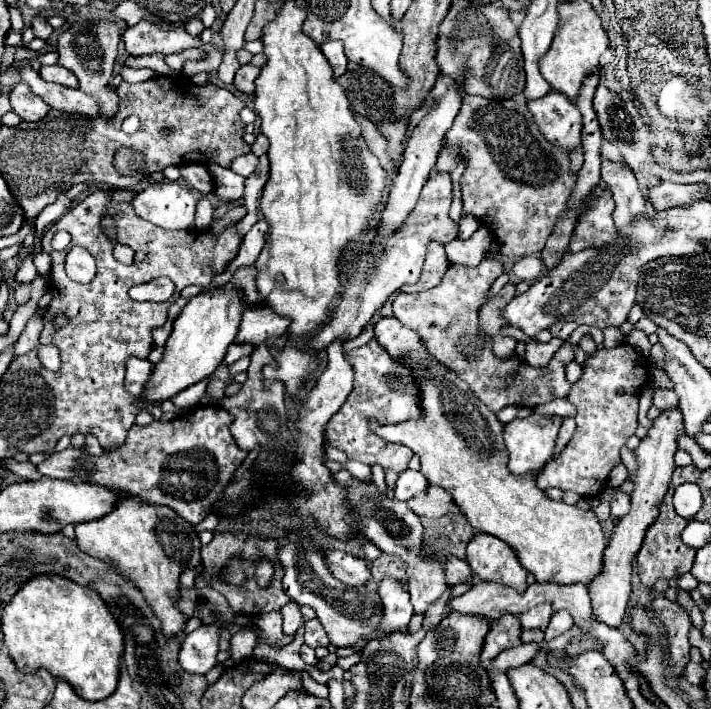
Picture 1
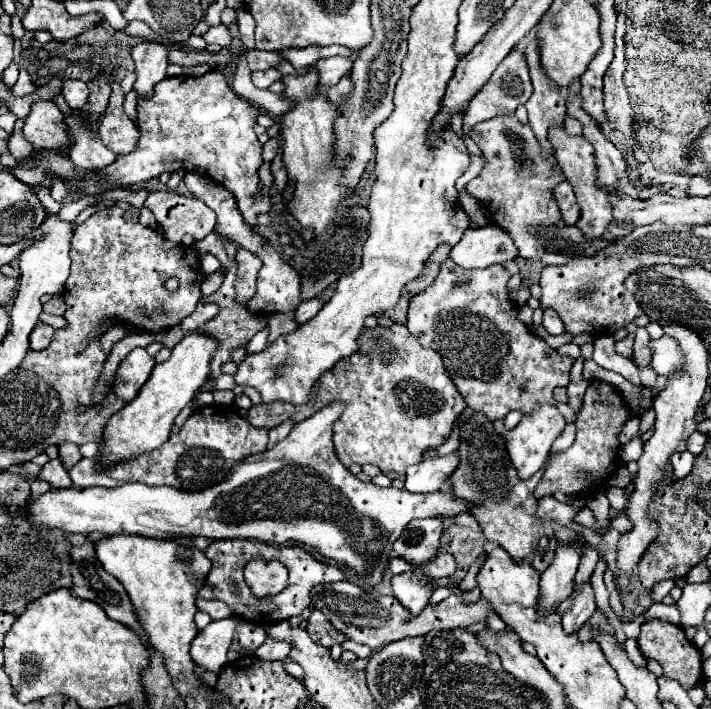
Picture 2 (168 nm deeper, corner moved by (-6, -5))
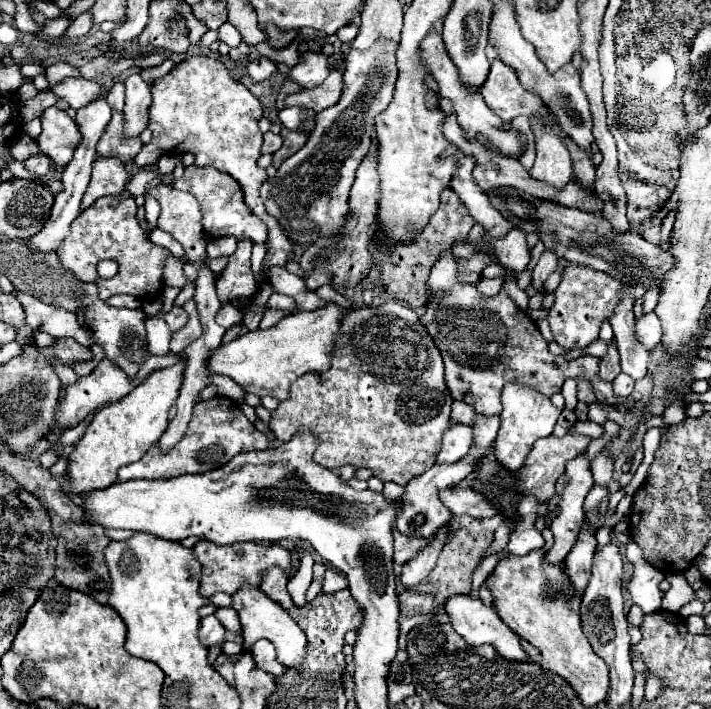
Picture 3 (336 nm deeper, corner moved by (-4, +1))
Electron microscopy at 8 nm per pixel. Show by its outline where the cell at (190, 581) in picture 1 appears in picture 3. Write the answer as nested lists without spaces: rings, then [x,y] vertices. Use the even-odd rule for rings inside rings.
[[[218,607],[214,615],[222,621],[222,625],[224,625],[228,631],[232,631],[232,633],[242,633],[238,613],[236,613],[232,607]]]

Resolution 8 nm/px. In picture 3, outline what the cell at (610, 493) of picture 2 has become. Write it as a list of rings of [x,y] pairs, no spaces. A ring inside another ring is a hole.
[[[600,451],[600,455],[592,461],[592,475],[596,485],[608,487],[612,481],[612,461],[606,451]]]

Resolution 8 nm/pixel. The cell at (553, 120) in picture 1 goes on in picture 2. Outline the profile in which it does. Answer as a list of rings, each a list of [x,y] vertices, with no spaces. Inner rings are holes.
[[[552,127],[550,131],[550,141],[556,149],[556,159],[558,165],[566,177],[566,181],[574,187],[574,195],[578,199],[578,205],[582,209],[582,217],[576,223],[576,227],[584,233],[586,239],[596,239],[596,237],[604,237],[606,235],[606,227],[612,221],[612,205],[608,203],[608,193],[600,191],[594,185],[596,179],[596,163],[594,163],[594,151],[590,147],[590,143],[586,143],[580,135],[570,137],[564,127]]]

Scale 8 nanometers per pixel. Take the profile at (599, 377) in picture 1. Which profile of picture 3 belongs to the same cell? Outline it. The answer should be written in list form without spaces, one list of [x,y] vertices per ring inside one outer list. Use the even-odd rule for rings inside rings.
[[[574,425],[568,429],[568,433],[566,433],[564,437],[538,439],[538,441],[534,443],[534,449],[530,451],[530,457],[526,459],[526,465],[516,473],[516,477],[518,477],[518,489],[522,489],[524,495],[536,497],[540,503],[544,503],[546,499],[552,499],[554,483],[556,483],[556,479],[564,473],[564,465],[566,465],[570,459],[582,455],[590,441],[592,441],[590,437],[576,435],[576,433],[574,433]]]

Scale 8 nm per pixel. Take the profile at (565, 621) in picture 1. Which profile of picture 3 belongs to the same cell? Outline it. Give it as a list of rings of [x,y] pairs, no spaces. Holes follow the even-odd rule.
[[[588,521],[582,527],[582,533],[578,535],[578,541],[574,549],[568,553],[564,565],[566,565],[566,575],[570,577],[570,583],[576,593],[584,593],[584,589],[590,583],[590,569],[592,569],[592,559],[594,559],[594,549],[596,549],[596,537],[594,531],[588,527]]]

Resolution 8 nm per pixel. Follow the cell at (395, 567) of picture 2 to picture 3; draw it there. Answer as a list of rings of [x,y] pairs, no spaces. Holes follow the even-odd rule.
[[[394,529],[394,563],[398,563],[398,565],[408,563],[408,561],[410,561],[412,557],[416,557],[426,545],[428,545],[426,539],[402,537],[402,535]]]

